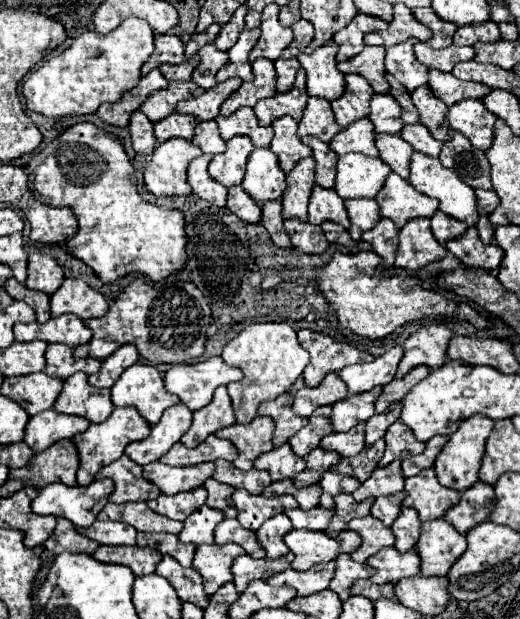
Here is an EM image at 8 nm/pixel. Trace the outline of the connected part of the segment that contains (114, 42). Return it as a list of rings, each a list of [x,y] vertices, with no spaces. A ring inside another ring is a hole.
[[[126,18],[116,30],[102,36],[84,32],[60,56],[30,72],[22,86],[26,106],[48,118],[94,114],[104,102],[118,102],[140,82],[140,68],[154,52],[154,32],[140,18]]]

